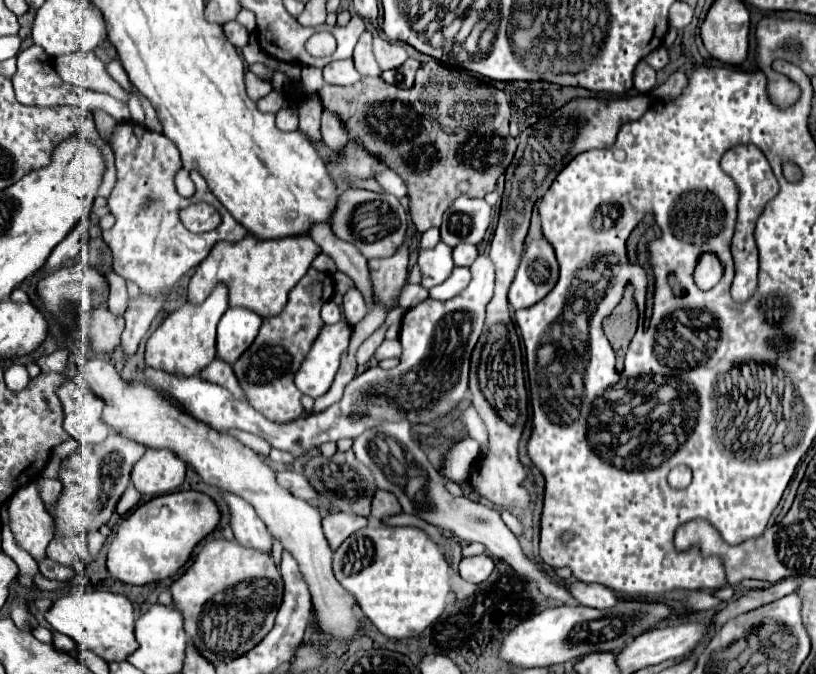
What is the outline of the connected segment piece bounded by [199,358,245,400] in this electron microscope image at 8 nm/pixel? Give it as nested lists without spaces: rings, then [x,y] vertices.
[[[215,358],[209,366],[205,366],[201,372],[199,372],[199,378],[201,380],[207,380],[207,382],[213,382],[213,384],[221,384],[225,386],[235,398],[239,400],[245,400],[245,394],[243,390],[239,388],[239,382],[233,374],[233,368],[227,364],[227,362],[221,362],[221,358]]]

